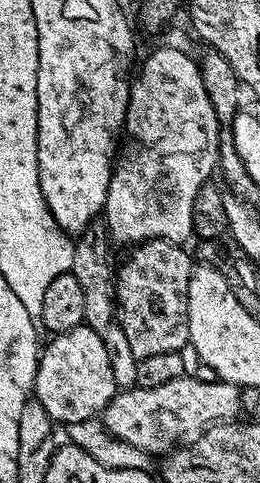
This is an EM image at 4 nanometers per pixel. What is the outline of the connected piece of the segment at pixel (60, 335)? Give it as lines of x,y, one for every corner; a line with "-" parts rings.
83,323
74,330
57,332
51,337
49,344
43,345
40,359
36,366
36,382
34,385
34,398
46,410
46,414
57,425
67,426
74,422
91,420
99,417
108,403
117,394
117,386
114,380
114,372
110,366
110,348
102,342
102,338

